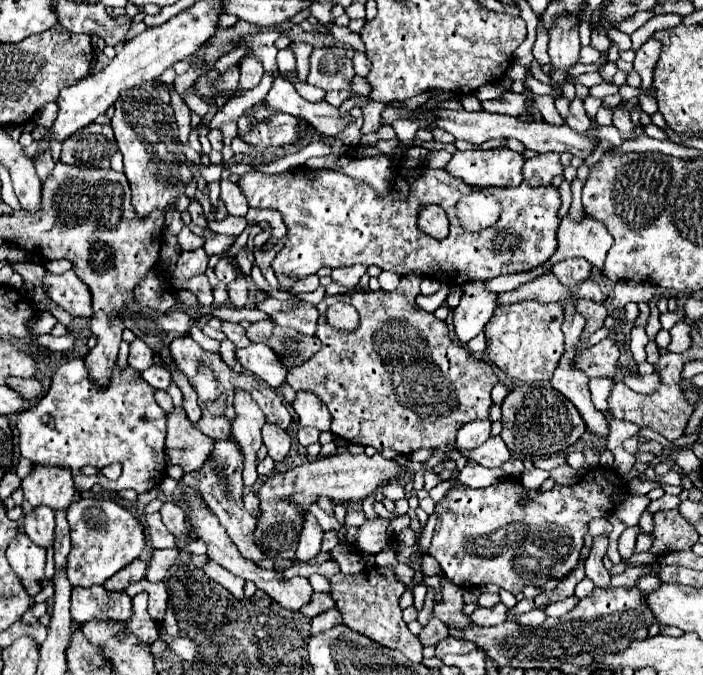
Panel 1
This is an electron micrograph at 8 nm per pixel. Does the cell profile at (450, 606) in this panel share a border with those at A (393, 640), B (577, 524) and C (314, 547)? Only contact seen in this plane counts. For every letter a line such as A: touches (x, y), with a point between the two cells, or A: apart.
A: apart
B: touches (453, 583)
C: apart

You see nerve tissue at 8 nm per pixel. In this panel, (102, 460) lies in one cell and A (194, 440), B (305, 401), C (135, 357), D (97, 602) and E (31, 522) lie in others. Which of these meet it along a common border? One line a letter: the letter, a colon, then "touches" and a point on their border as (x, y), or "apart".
A: touches (164, 441)
B: apart
C: touches (134, 368)
D: apart
E: apart

